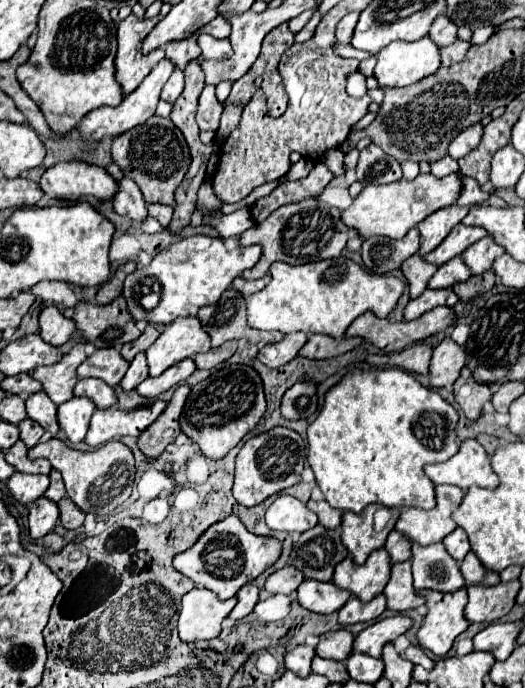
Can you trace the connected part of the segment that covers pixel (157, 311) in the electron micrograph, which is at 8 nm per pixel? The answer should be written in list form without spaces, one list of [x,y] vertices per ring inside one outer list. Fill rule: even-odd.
[[[189,236],[183,238],[165,250],[161,250],[153,262],[145,268],[139,268],[131,272],[125,278],[123,284],[123,296],[127,298],[129,312],[135,320],[145,318],[149,324],[169,324],[179,316],[195,316],[199,308],[207,304],[215,304],[221,294],[231,286],[231,282],[247,268],[253,268],[257,260],[261,258],[261,248],[259,244],[253,246],[237,246],[231,252],[225,248],[221,238],[211,238],[211,236]],[[153,276],[161,284],[161,300],[153,310],[145,310],[135,298],[133,298],[133,286],[139,284],[141,278]]]

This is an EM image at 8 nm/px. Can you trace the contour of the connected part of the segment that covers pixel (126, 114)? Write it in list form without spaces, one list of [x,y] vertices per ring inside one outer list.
[[[163,58],[163,60],[145,76],[143,84],[139,84],[139,88],[135,88],[135,92],[127,94],[127,96],[123,98],[123,102],[121,102],[117,108],[103,106],[103,108],[97,108],[97,110],[89,112],[89,114],[81,120],[81,124],[77,126],[81,140],[83,140],[85,144],[93,144],[93,142],[99,142],[103,136],[123,134],[123,132],[127,132],[127,130],[131,130],[131,128],[143,124],[145,120],[149,120],[149,118],[155,114],[155,108],[157,108],[157,102],[159,102],[161,88],[163,88],[163,84],[167,82],[167,78],[171,76],[173,68],[175,68],[175,66],[171,64],[171,60]]]

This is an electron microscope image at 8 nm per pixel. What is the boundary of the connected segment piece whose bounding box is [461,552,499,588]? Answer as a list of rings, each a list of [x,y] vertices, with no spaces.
[[[469,552],[469,554],[463,558],[463,562],[461,562],[461,574],[463,574],[463,578],[465,578],[465,586],[467,586],[467,588],[469,588],[471,584],[495,586],[495,584],[499,582],[499,574],[487,570],[473,552]]]

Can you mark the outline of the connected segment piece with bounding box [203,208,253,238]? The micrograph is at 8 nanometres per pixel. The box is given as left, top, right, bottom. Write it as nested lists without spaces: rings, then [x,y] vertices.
[[[241,208],[241,210],[233,212],[233,214],[225,214],[219,220],[207,216],[203,222],[215,226],[219,230],[221,238],[231,238],[235,234],[243,234],[247,228],[253,226],[253,218],[251,218],[251,214],[249,214],[247,208]]]

